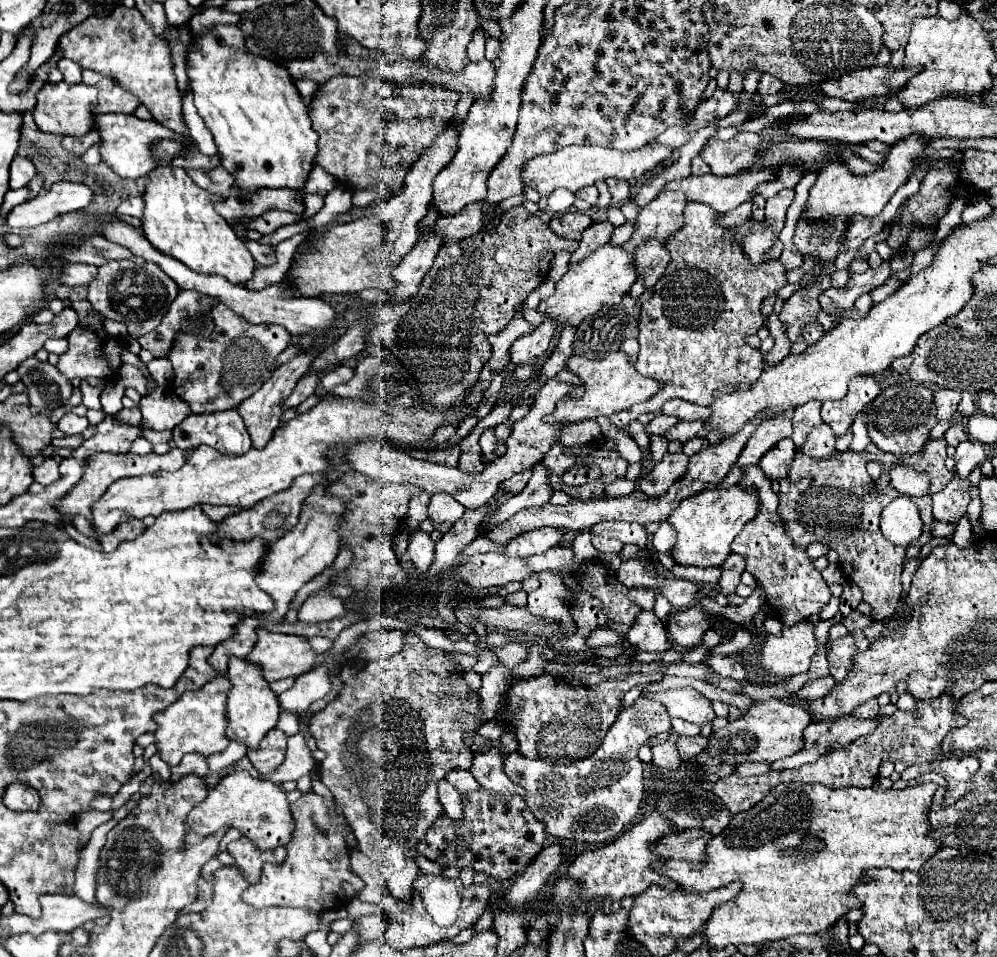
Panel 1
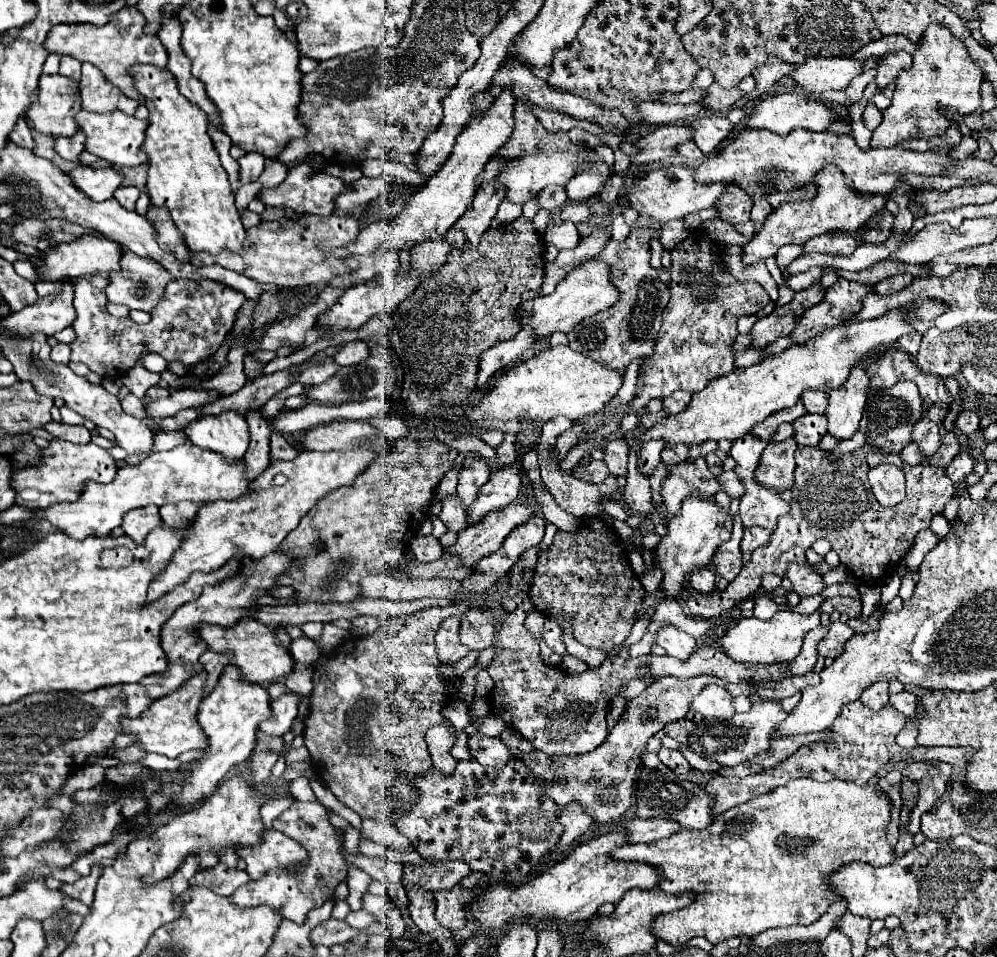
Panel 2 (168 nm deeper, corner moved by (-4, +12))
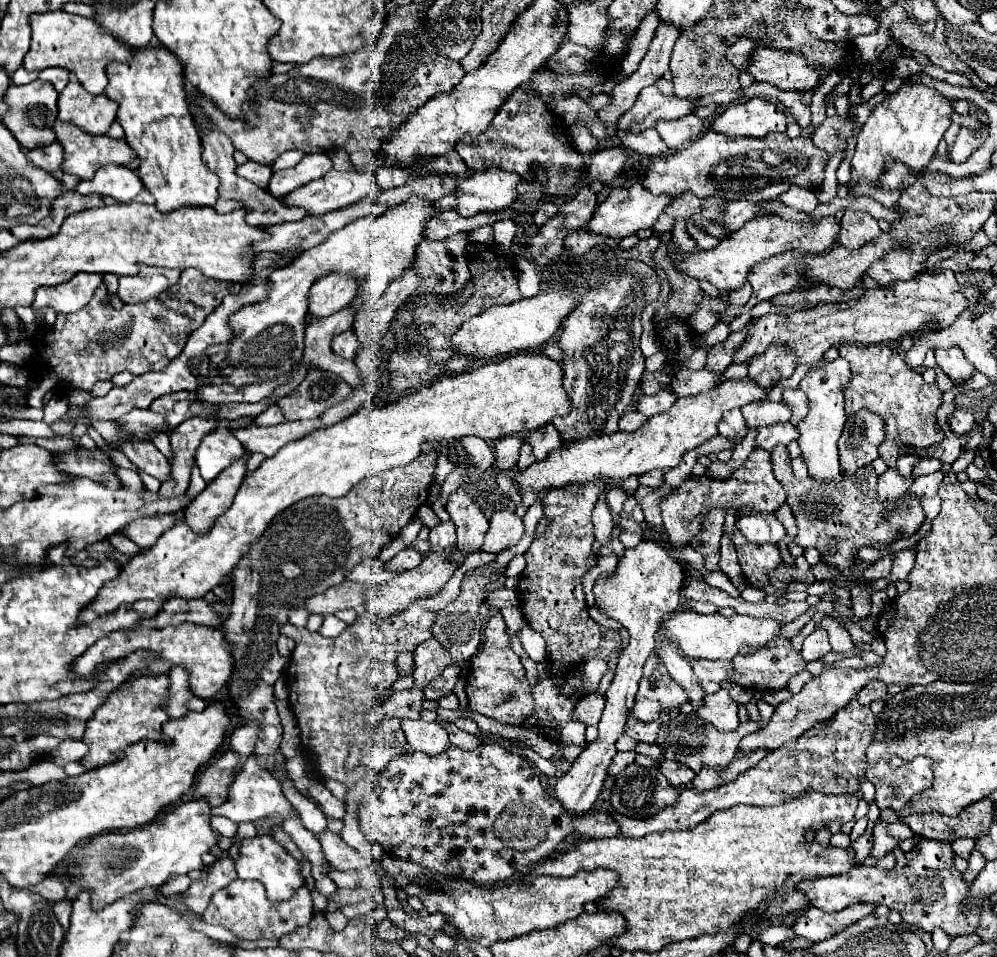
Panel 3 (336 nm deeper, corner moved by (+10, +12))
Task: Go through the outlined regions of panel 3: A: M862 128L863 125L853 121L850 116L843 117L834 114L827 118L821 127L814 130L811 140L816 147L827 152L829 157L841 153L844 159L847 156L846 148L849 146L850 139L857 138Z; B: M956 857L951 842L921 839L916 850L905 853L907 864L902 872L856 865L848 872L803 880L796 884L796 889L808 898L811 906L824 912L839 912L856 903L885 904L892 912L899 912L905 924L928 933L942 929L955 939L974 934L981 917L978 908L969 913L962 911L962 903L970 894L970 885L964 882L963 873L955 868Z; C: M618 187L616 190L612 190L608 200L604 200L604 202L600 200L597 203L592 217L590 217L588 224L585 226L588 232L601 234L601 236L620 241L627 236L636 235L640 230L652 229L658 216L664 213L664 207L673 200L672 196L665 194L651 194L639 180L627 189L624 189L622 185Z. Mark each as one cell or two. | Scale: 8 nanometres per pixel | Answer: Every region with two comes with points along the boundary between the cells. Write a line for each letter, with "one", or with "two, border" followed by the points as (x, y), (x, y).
A: one
B: one
C: one

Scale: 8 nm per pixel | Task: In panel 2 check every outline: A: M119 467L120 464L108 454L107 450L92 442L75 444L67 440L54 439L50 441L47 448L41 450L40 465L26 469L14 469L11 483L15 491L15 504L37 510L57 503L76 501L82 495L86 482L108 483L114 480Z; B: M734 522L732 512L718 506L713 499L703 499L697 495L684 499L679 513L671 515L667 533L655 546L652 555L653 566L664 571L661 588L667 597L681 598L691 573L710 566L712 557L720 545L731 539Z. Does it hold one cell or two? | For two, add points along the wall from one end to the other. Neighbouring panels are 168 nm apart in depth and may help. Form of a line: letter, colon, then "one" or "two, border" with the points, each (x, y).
A: one
B: one

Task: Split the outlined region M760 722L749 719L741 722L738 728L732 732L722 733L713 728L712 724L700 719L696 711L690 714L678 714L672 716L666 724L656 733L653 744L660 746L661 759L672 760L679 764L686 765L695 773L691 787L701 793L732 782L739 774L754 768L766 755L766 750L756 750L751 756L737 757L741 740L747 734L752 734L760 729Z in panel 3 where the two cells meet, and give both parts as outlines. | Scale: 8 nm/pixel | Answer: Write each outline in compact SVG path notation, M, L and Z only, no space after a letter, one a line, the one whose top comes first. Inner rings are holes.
M694 711L690 712L690 714L672 716L666 724L662 724L662 727L656 733L653 744L660 746L661 759L672 760L686 765L695 774L699 774L703 768L725 768L725 766L728 766L731 760L737 757L739 745L744 736L757 732L760 727L760 722L749 719L747 722L741 722L736 730L722 733L713 728L709 722L700 719L696 711Z
M756 750L751 756L735 757L725 768L703 768L699 774L695 774L690 786L701 793L732 782L739 774L754 768L766 753L766 750Z

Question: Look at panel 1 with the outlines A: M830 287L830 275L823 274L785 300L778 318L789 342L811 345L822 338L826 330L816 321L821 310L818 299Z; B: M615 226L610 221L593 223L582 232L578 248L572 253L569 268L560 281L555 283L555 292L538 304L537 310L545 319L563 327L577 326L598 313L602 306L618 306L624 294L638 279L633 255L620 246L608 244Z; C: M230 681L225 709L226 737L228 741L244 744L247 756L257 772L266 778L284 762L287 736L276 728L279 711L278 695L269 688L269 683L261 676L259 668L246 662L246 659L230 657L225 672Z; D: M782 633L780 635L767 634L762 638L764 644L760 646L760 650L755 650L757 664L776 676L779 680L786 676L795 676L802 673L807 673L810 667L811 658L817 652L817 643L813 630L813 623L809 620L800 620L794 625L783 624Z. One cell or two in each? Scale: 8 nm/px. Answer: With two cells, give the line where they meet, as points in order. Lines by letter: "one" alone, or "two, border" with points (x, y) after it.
A: two, border (815, 321), (812, 320), (801, 328), (802, 341)
B: two, border (607, 243), (600, 245), (577, 262), (570, 263)
C: two, border (275, 727), (255, 748), (247, 749)
D: one

